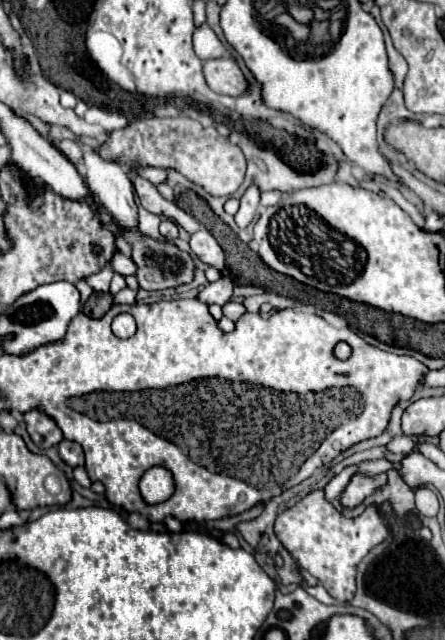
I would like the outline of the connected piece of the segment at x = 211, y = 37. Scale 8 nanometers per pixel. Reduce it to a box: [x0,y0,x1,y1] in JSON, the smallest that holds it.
[193,23,227,59]

